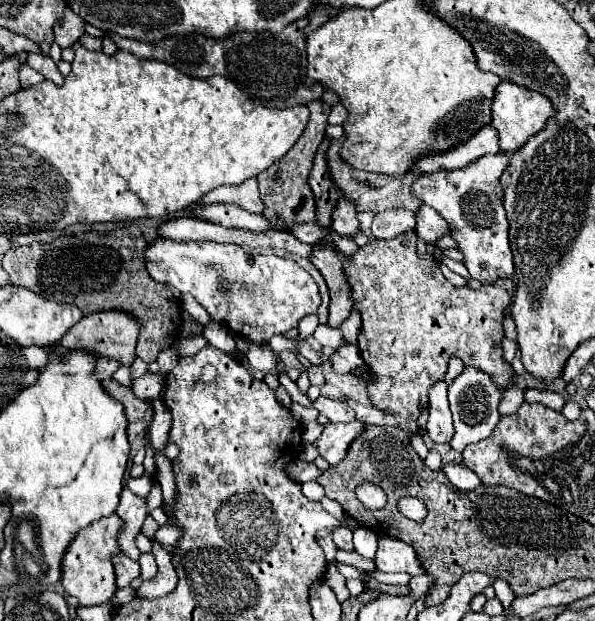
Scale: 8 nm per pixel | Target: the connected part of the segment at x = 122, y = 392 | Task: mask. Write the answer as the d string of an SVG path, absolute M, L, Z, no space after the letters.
M105 379L103 385L107 387L107 391L125 405L125 415L127 419L133 423L133 421L141 421L145 411L151 407L151 401L149 399L139 399L131 387L123 387L121 383L117 383L115 379Z

